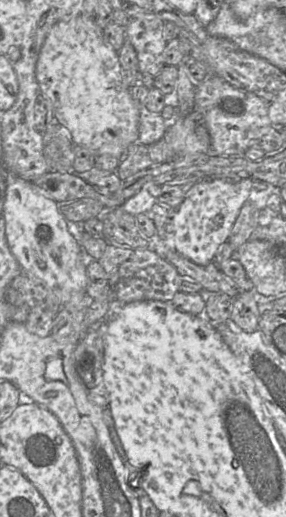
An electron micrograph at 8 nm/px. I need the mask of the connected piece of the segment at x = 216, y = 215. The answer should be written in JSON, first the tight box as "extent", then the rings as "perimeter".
{"extent":[166,178,261,265],"perimeter":[[[211,178],[195,183],[180,206],[174,210],[171,218],[174,232],[166,233],[166,241],[181,256],[198,265],[211,263],[219,247],[228,241],[240,209],[244,203],[250,201],[250,193],[253,189],[261,190],[252,187],[252,181],[248,179],[230,181]]]}

